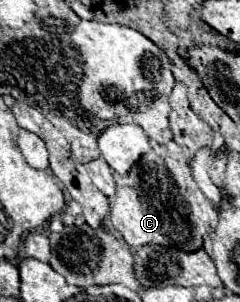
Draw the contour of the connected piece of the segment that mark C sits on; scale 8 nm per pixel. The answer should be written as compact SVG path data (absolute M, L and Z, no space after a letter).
M173 142L163 144L159 150L149 150L139 158L129 174L113 174L113 178L117 182L117 194L111 200L109 218L131 248L159 244L183 252L195 252L201 250L203 238L215 230L219 214L211 200L207 200L199 190L183 152Z

